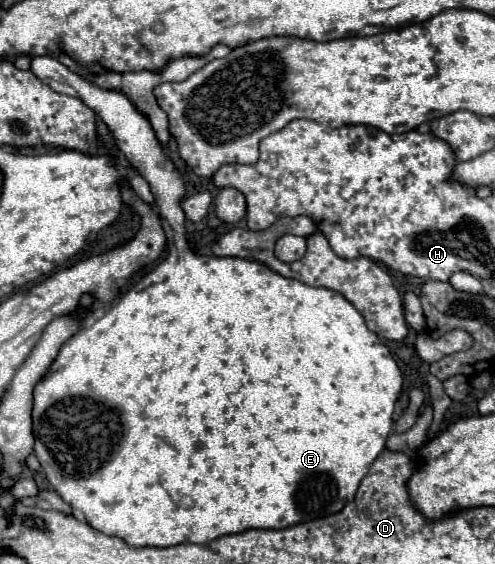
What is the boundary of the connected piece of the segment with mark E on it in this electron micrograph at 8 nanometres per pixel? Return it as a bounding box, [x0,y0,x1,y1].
[30,55,402,547]

